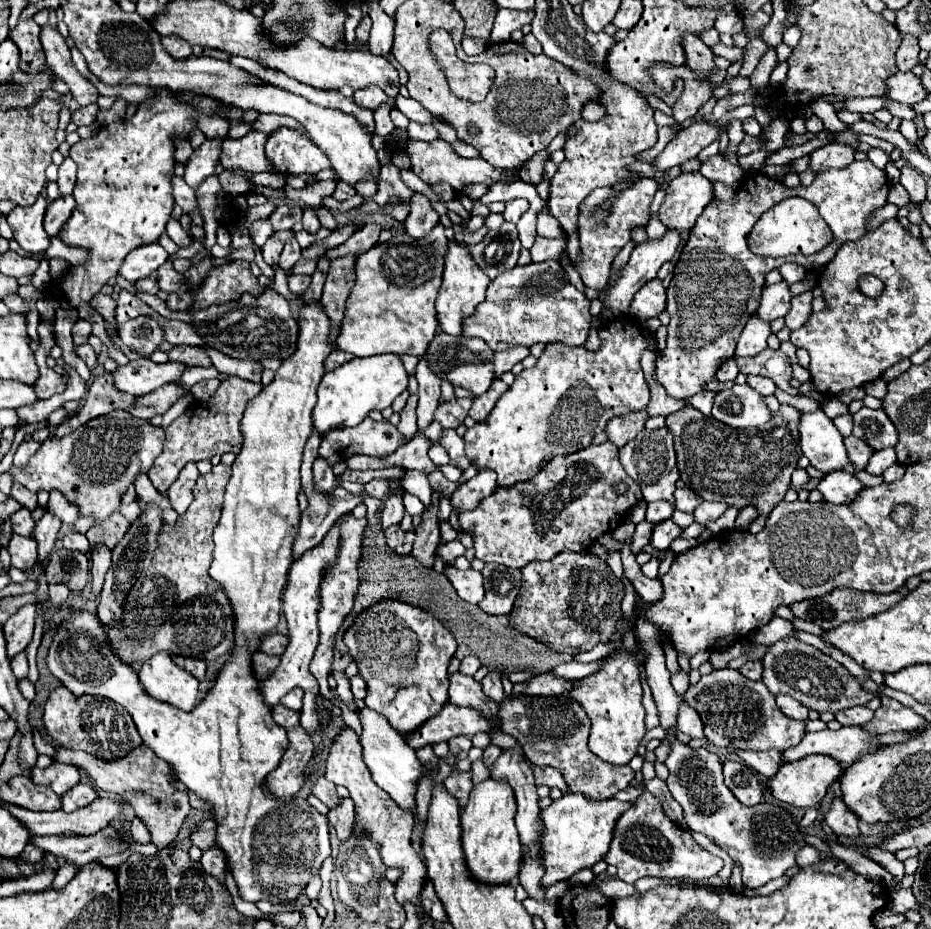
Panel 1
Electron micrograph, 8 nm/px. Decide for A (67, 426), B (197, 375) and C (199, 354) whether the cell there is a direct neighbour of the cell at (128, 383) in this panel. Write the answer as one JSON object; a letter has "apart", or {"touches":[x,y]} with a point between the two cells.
{"A":{"touches":[121,390]},"B":{"touches":[183,373]},"C":{"touches":[180,361]}}

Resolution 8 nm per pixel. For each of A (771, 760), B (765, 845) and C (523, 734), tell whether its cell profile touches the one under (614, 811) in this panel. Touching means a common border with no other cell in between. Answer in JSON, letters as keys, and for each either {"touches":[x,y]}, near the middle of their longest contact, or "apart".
{"A":"apart","B":"apart","C":{"touches":[589,798]}}

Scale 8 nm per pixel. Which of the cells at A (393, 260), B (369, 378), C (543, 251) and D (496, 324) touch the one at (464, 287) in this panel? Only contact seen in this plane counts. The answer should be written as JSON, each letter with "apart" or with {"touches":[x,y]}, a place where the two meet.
{"A":{"touches":[439,287]},"B":"apart","C":"apart","D":{"touches":[475,309]}}

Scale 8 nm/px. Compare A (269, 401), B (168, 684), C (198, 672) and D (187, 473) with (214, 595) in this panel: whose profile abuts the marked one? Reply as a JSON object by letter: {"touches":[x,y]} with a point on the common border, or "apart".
{"A":{"touches":[212,559]},"B":{"touches":[153,655]},"C":{"touches":[189,657]},"D":{"touches":[192,496]}}

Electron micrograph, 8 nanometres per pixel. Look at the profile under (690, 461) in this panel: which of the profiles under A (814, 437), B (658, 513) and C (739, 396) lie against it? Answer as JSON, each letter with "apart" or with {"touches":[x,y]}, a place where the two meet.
{"A":{"touches":[798,436]},"B":"apart","C":{"touches":[739,427]}}

